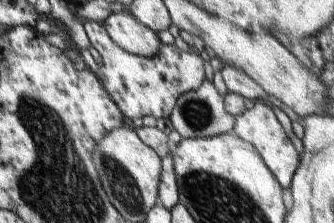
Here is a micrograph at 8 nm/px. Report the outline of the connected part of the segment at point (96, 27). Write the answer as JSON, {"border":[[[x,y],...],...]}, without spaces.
{"border":[[[82,20],[84,34],[90,42],[90,46],[98,52],[100,62],[96,64],[96,78],[100,80],[100,86],[116,108],[120,108],[120,114],[124,116],[126,122],[132,118],[142,118],[142,116],[154,116],[154,118],[170,118],[170,112],[178,100],[180,94],[194,92],[200,88],[204,74],[202,74],[202,60],[198,54],[182,52],[174,44],[162,44],[160,54],[154,58],[140,58],[134,54],[124,52],[110,36],[104,24],[98,22],[84,22]]]}

